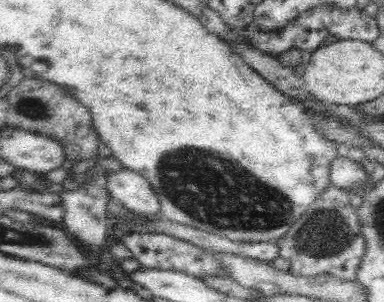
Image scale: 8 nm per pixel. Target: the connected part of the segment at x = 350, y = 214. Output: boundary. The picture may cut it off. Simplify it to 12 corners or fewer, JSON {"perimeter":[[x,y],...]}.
{"perimeter":[[330,185],[276,239],[298,276],[355,281],[365,242]]}

